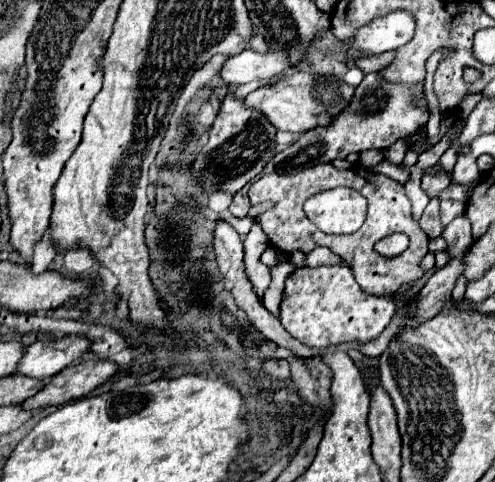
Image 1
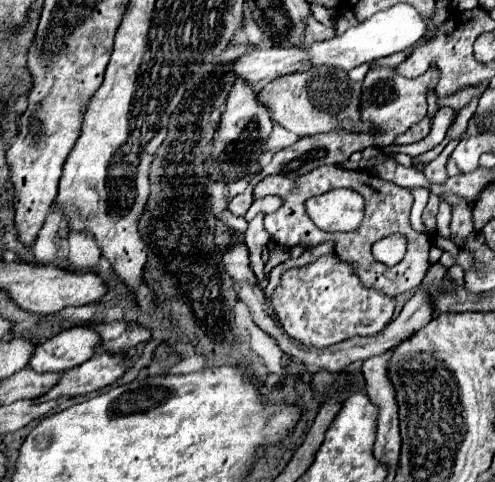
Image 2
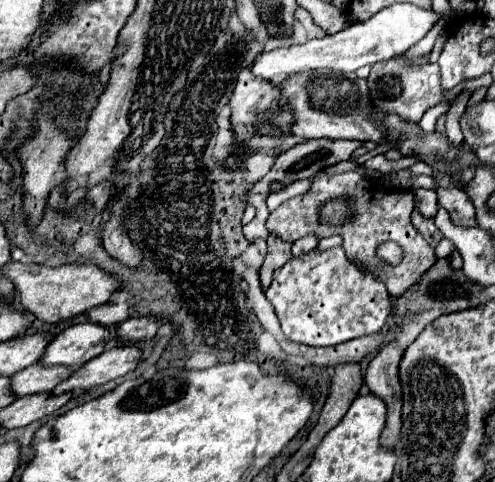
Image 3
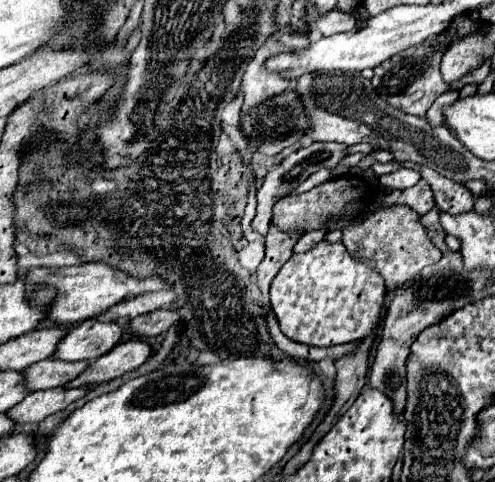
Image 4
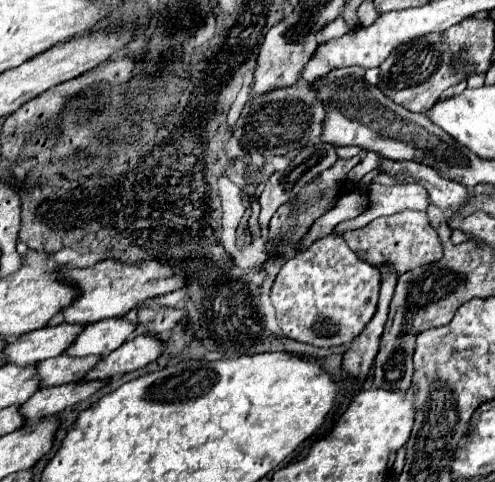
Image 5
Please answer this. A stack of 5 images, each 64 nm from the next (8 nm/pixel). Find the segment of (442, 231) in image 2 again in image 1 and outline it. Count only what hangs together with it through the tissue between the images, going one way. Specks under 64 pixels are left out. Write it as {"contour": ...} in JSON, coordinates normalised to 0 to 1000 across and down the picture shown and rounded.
{"contour":[[[893,415],[889,419],[889,444],[893,444],[893,469],[909,465],[909,454],[923,450],[927,438],[937,438],[937,419],[925,415]]]}

